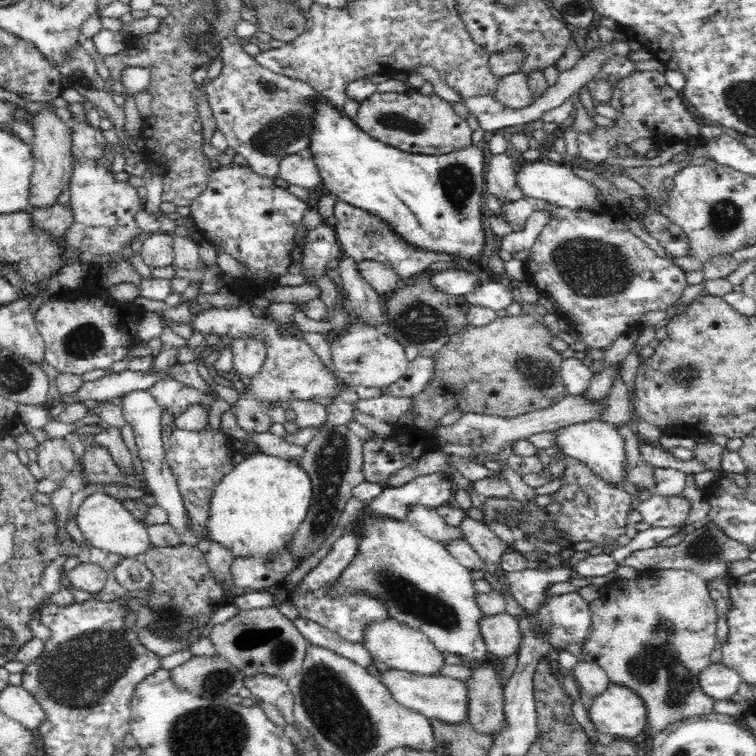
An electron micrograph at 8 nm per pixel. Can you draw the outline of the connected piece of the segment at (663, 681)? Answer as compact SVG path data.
M680 569L650 570L638 574L636 579L614 578L608 584L599 588L599 597L589 604L591 614L591 629L585 643L582 643L582 658L584 661L598 663L605 671L611 684L624 686L634 691L646 705L648 722L646 725L646 738L654 738L655 734L662 732L669 724L678 722L690 717L700 717L712 713L715 700L704 693L699 684L699 674L708 666L710 654L718 645L716 640L716 622L718 622L718 610L714 605L714 600L710 597L709 583L700 578L694 571Z

